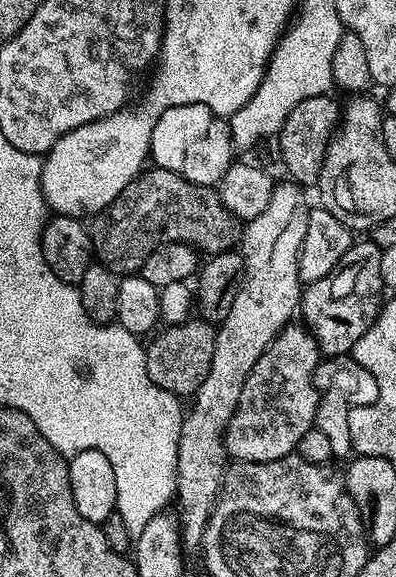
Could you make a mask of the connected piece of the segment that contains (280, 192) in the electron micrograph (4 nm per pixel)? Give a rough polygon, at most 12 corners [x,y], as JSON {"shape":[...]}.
{"shape":[[304,186],[241,233],[243,289],[186,410],[177,516],[198,550],[229,468],[223,434],[301,305]]}

